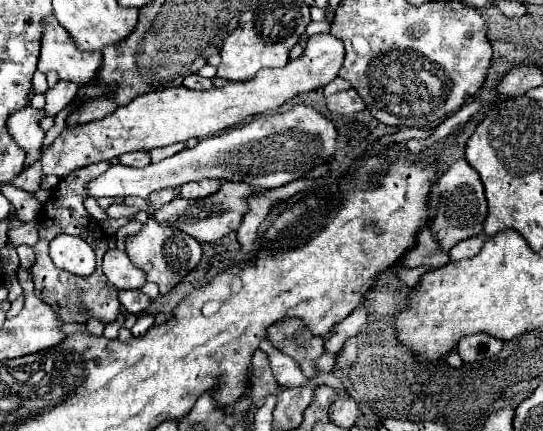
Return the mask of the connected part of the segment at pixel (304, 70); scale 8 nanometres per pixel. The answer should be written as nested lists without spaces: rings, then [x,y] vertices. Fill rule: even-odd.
[[[313,35],[307,39],[305,51],[299,59],[289,61],[281,69],[263,69],[251,81],[237,83],[231,81],[221,89],[211,91],[191,91],[181,87],[169,87],[163,91],[153,91],[133,99],[125,107],[117,107],[115,113],[105,119],[91,121],[75,129],[63,131],[53,145],[43,153],[41,165],[45,175],[67,177],[67,171],[81,169],[91,163],[109,161],[127,151],[149,151],[155,147],[165,147],[189,139],[205,139],[223,129],[243,123],[247,117],[257,113],[267,113],[289,101],[299,93],[307,93],[325,87],[333,81],[343,63],[343,43],[333,35]]]

